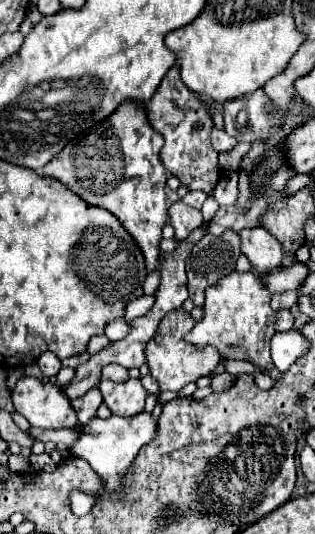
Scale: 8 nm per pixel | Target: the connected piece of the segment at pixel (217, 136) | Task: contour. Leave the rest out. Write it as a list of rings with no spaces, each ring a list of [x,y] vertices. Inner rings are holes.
[[[216,127],[212,129],[210,139],[212,139],[212,145],[214,145],[214,149],[216,149],[218,153],[232,151],[232,149],[238,145],[238,141],[236,141],[234,137],[230,137],[226,131],[220,131],[220,129],[216,129]]]

